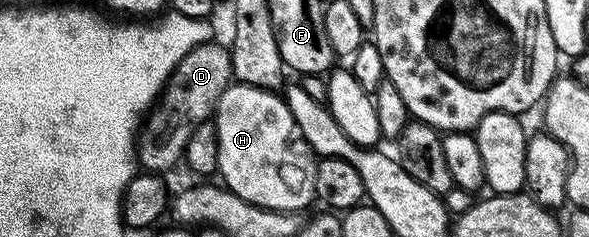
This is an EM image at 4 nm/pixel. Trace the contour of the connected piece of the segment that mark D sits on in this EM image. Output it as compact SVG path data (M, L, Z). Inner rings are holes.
M210 41L200 43L195 49L191 49L191 53L187 53L187 57L183 57L183 61L179 61L172 77L165 82L165 90L161 92L157 102L146 114L139 128L137 162L146 172L166 173L165 171L171 170L176 163L180 164L185 154L187 137L191 137L191 133L201 123L210 122L211 116L217 110L219 97L234 82L233 66L231 65L229 53L230 48L228 46L220 47L217 41Z

